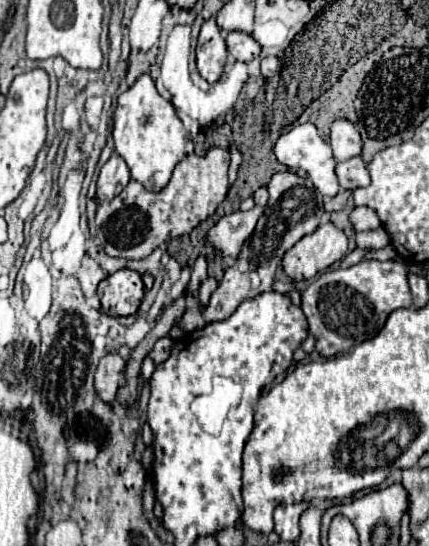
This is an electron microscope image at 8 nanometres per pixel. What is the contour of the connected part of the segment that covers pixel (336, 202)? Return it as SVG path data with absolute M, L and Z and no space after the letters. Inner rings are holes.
M343 190L330 200L327 200L325 202L325 212L333 212L333 210L341 210L341 208L344 208L351 194L352 191Z

